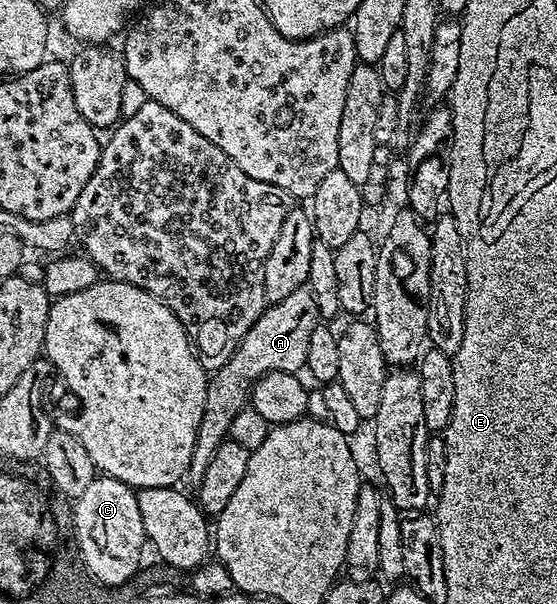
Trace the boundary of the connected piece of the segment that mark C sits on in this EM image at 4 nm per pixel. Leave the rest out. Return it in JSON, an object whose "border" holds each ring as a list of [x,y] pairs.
{"border":[[[97,476],[89,488],[74,499],[73,506],[75,541],[88,574],[98,579],[107,579],[110,586],[126,587],[132,581],[130,578],[139,570],[146,539],[136,491],[116,478]]]}

